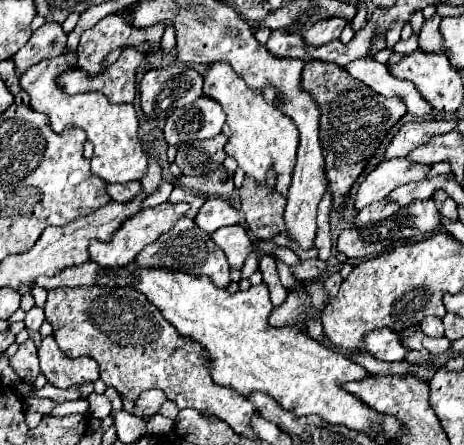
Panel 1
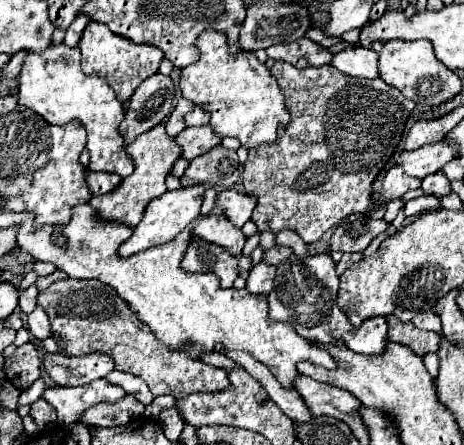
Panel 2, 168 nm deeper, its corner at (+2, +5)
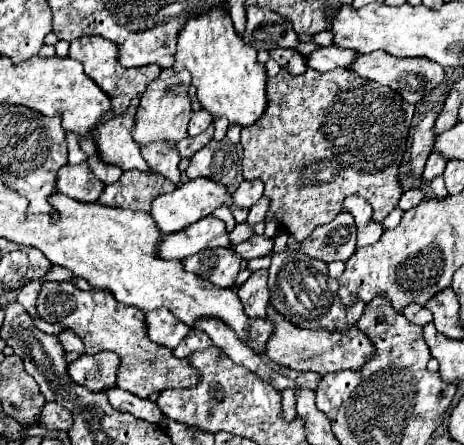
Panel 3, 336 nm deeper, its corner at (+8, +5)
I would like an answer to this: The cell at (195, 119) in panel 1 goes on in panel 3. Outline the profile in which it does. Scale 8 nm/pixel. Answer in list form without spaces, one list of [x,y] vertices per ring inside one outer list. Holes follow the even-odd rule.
[[[200,109],[198,113],[194,113],[194,117],[190,119],[190,125],[188,125],[188,133],[194,137],[194,135],[198,135],[198,133],[202,133],[208,125],[212,123],[212,115],[208,113],[208,111],[204,111],[204,109]]]

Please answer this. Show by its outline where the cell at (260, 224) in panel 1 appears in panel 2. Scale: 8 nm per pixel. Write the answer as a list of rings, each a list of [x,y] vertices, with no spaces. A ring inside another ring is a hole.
[[[276,61],[272,65],[272,75],[286,95],[286,107],[290,109],[292,119],[286,129],[278,133],[276,141],[250,149],[248,161],[244,163],[244,189],[258,197],[252,221],[258,225],[258,231],[270,227],[278,233],[288,227],[306,243],[314,243],[350,213],[368,213],[372,209],[372,183],[394,155],[406,119],[416,103],[406,99],[398,89],[386,85],[382,79],[350,77],[332,65],[294,69],[284,61]]]

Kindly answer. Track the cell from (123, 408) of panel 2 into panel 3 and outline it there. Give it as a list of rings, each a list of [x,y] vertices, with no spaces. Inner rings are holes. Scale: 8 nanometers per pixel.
[[[46,403],[40,415],[40,425],[46,429],[70,429],[74,425],[74,415],[58,403]]]

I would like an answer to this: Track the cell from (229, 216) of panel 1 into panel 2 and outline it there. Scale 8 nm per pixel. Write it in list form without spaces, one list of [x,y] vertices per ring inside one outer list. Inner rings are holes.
[[[224,189],[220,191],[216,205],[226,211],[226,217],[234,221],[234,225],[242,227],[250,219],[256,201],[254,197],[248,197],[248,193],[242,193],[236,189]]]

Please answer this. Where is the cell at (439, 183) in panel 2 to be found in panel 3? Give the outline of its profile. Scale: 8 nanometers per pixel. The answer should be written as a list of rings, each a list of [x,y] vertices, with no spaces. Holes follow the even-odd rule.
[[[432,153],[432,157],[428,157],[428,161],[426,161],[426,169],[424,169],[424,173],[422,173],[422,181],[430,183],[434,177],[442,175],[442,173],[444,173],[444,165],[446,165],[446,161],[444,161],[442,157],[436,157],[436,155]]]

